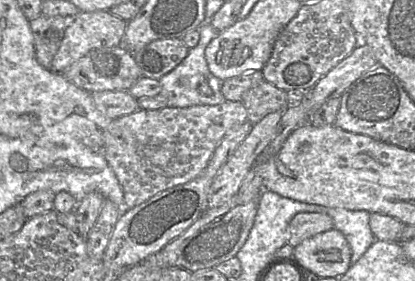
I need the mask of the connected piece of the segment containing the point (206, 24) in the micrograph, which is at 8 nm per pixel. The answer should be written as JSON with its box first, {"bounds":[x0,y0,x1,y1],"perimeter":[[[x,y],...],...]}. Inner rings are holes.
{"bounds":[159,20,227,108],"perimeter":[[[209,20],[204,21],[198,29],[200,31],[200,40],[197,45],[189,49],[188,55],[177,67],[159,79],[161,85],[160,94],[166,98],[167,107],[184,108],[195,105],[218,105],[227,101],[221,93],[224,80],[211,74],[205,60],[205,49],[219,32],[212,26]],[[203,82],[206,82],[212,90],[211,95],[200,93],[198,87]]]}

